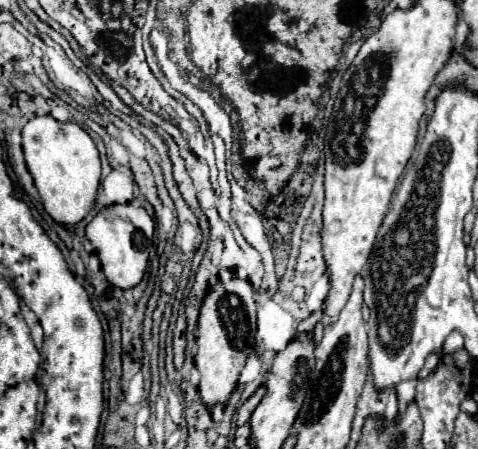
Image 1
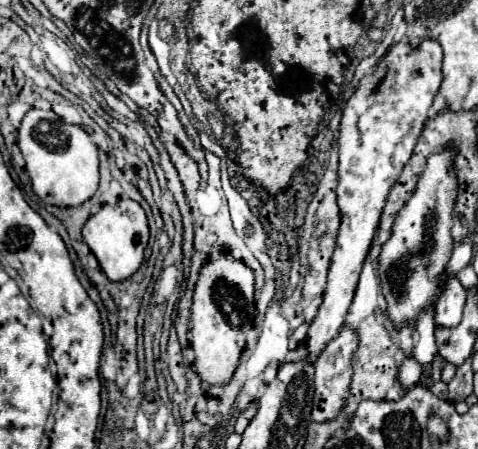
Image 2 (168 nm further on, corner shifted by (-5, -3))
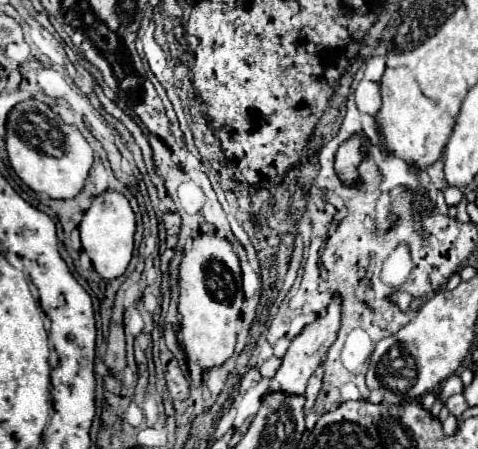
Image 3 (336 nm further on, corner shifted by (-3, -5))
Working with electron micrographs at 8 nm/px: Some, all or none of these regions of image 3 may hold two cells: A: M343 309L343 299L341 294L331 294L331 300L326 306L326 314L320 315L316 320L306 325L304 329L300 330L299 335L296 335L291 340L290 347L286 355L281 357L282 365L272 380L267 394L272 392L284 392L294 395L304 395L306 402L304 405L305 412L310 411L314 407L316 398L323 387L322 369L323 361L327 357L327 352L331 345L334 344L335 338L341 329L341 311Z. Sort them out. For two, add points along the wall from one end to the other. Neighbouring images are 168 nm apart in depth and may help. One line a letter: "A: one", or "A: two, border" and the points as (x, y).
A: two, border (319, 371), (307, 381), (303, 394)

